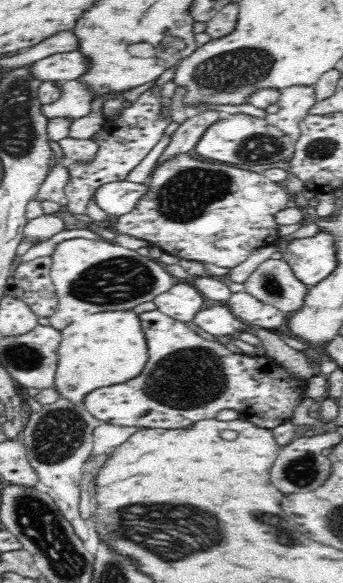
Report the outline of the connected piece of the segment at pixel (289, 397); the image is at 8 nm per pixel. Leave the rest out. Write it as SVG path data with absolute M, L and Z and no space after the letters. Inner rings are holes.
M157 308L139 314L145 328L147 364L131 382L101 386L91 390L83 398L84 407L102 422L117 426L139 426L139 428L191 428L197 420L215 418L220 410L230 408L239 413L241 420L253 422L255 426L271 429L289 423L292 412L305 397L307 378L297 378L281 363L269 358L269 354L249 355L232 352L216 340L208 340L195 333L180 320L163 314Z

